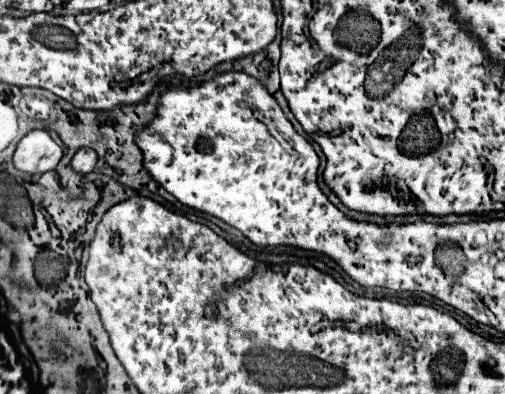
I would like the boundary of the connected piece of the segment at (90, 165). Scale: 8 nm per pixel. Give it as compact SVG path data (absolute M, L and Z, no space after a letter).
M91 148L77 150L73 160L71 160L71 166L73 166L73 170L77 174L89 174L89 172L93 172L95 164L97 164L97 154Z

